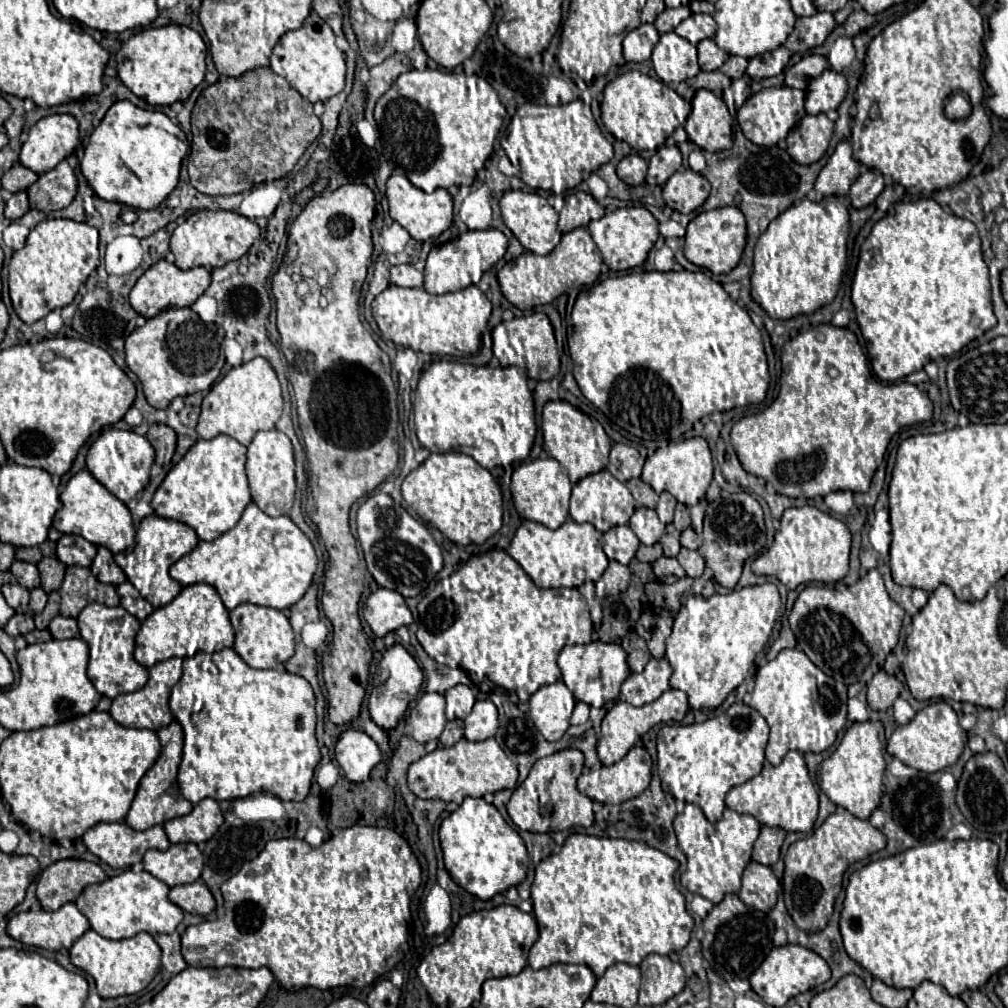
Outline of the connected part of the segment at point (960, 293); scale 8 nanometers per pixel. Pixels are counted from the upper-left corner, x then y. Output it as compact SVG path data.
M933 199L897 203L895 215L885 215L873 225L869 237L861 245L851 285L851 301L861 333L869 345L867 355L871 367L875 375L887 383L921 371L937 357L961 351L969 341L981 337L997 323L991 307L989 269L983 261L977 227L967 219L945 213Z

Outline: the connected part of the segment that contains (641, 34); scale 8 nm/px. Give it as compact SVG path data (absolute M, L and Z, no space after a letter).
M639 25L623 39L623 57L626 62L639 63L651 59L651 51L659 41L655 25Z

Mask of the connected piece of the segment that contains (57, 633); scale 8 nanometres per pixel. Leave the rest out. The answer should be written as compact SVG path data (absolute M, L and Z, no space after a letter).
M57 615L49 623L49 631L51 631L53 639L71 639L71 637L75 637L79 633L77 631L77 619L69 619L69 617Z

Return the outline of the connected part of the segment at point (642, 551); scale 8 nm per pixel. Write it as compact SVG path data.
M655 543L655 545L651 545L651 547L641 545L641 547L637 549L637 559L639 559L639 561L645 561L645 563L655 563L661 555L663 555L663 549L661 549L659 543Z

